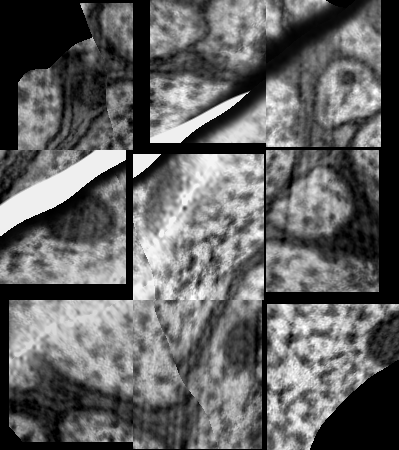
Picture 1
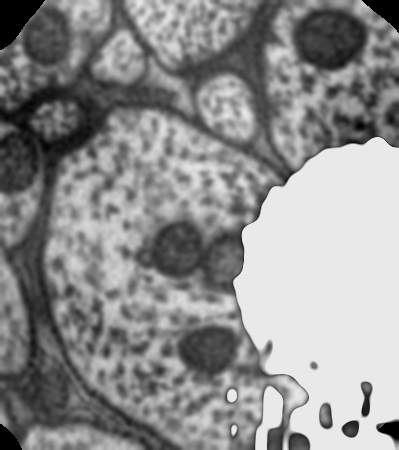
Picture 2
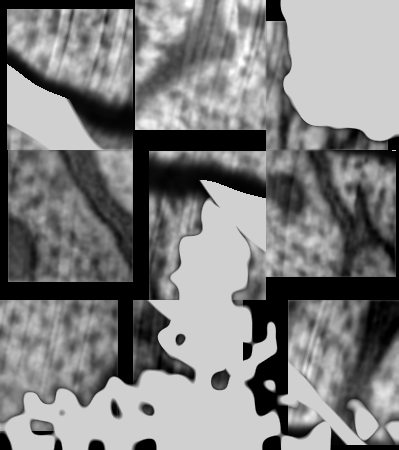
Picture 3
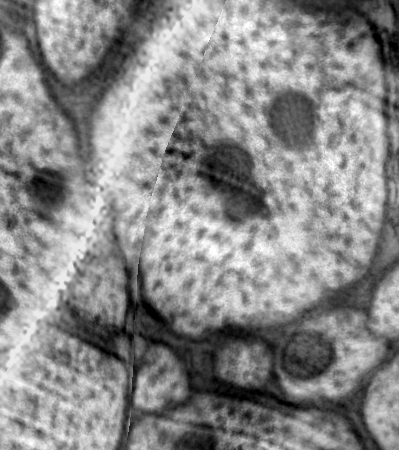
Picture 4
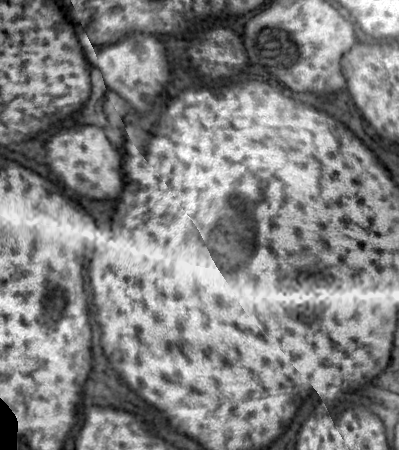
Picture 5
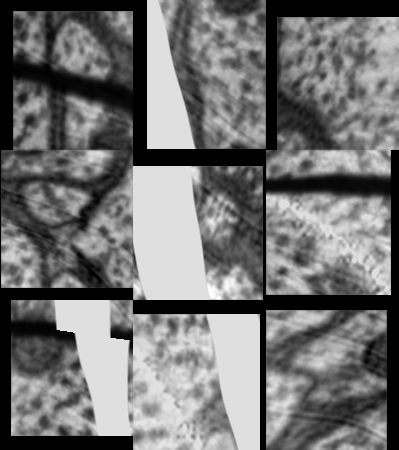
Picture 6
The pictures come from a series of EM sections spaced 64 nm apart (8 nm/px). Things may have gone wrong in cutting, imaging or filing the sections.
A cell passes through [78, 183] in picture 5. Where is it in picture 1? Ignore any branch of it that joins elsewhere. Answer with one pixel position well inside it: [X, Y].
[317, 202]

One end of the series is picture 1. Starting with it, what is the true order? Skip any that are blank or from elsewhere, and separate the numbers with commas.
1, 5, 3, 4, 6, 2

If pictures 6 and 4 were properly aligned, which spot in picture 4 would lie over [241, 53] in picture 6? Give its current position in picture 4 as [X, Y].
[20, 141]

